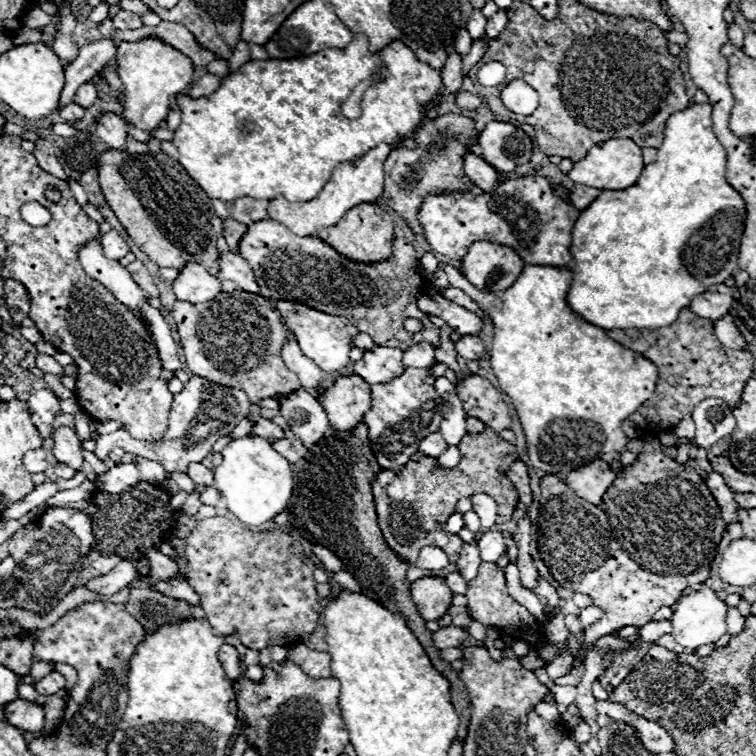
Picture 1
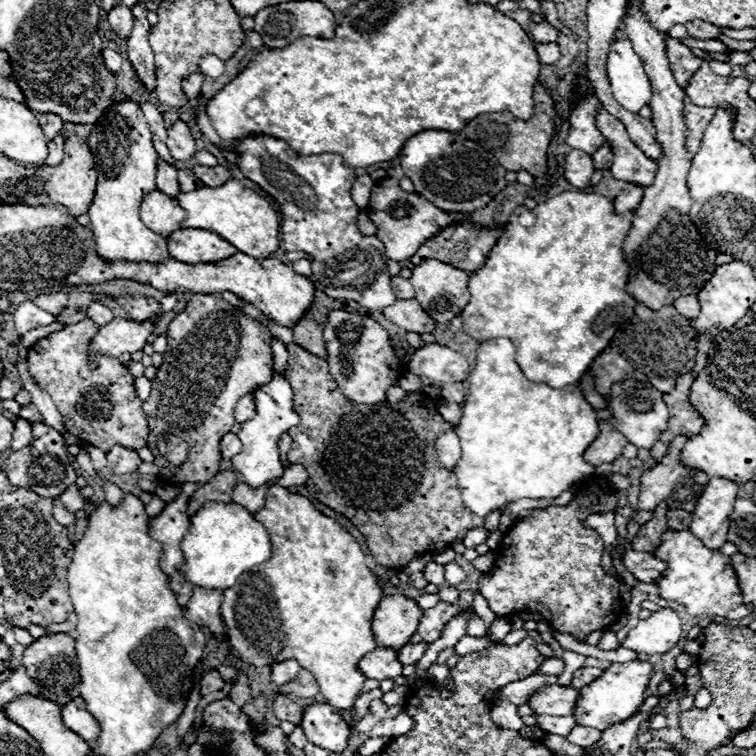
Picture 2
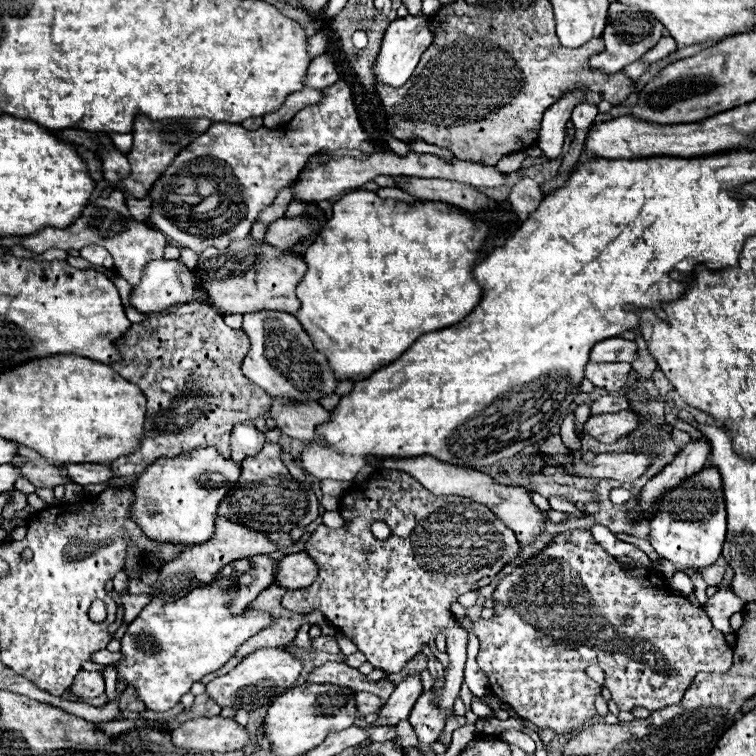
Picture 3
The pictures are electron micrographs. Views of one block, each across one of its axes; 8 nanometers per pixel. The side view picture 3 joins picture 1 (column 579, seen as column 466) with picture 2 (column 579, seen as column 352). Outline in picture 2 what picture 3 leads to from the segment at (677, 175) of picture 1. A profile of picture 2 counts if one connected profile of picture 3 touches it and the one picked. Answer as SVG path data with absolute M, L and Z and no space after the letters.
M562 192L546 202L540 202L534 210L530 210L536 222L528 228L518 222L518 216L524 210L528 208L520 206L514 210L504 234L490 250L488 260L470 276L470 302L460 314L460 320L464 330L478 342L490 338L510 338L516 346L516 362L528 380L562 388L578 382L590 368L590 362L594 362L594 358L610 344L620 326L634 316L638 302L626 290L630 266L622 252L622 242L632 228L634 212L614 214L612 198L586 192Z

